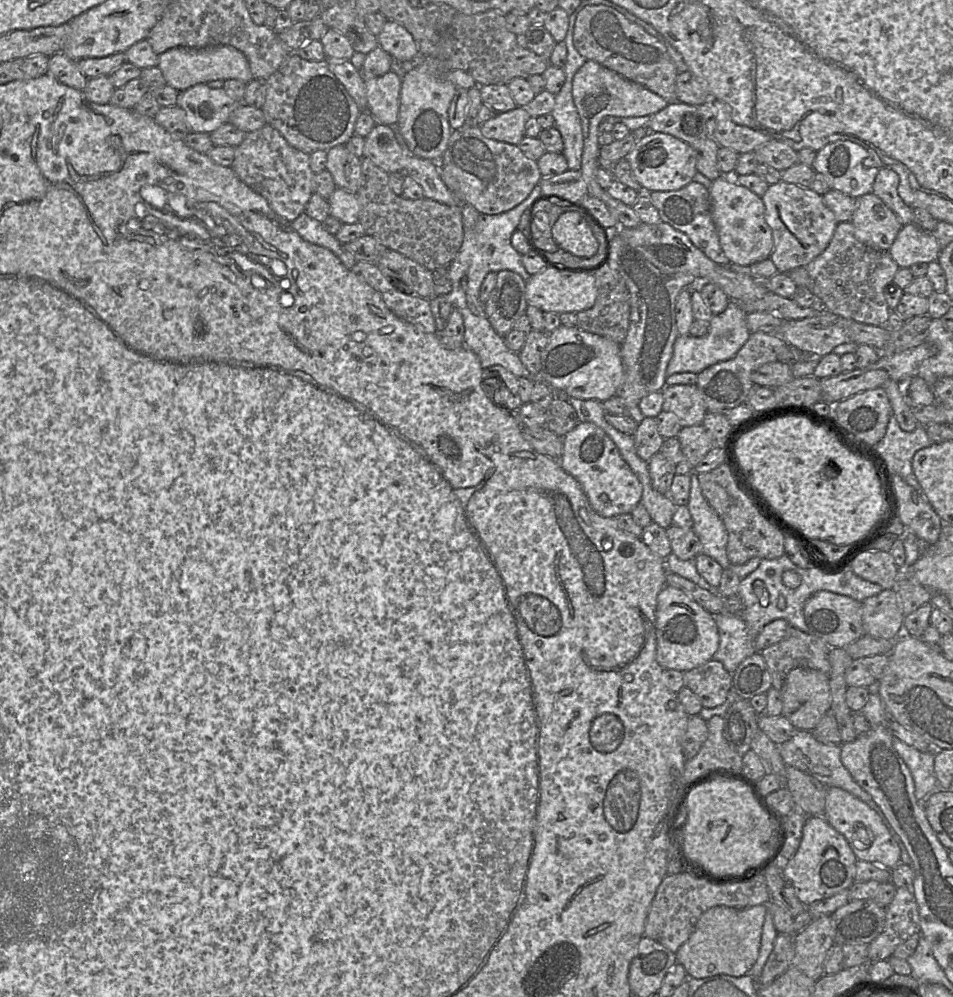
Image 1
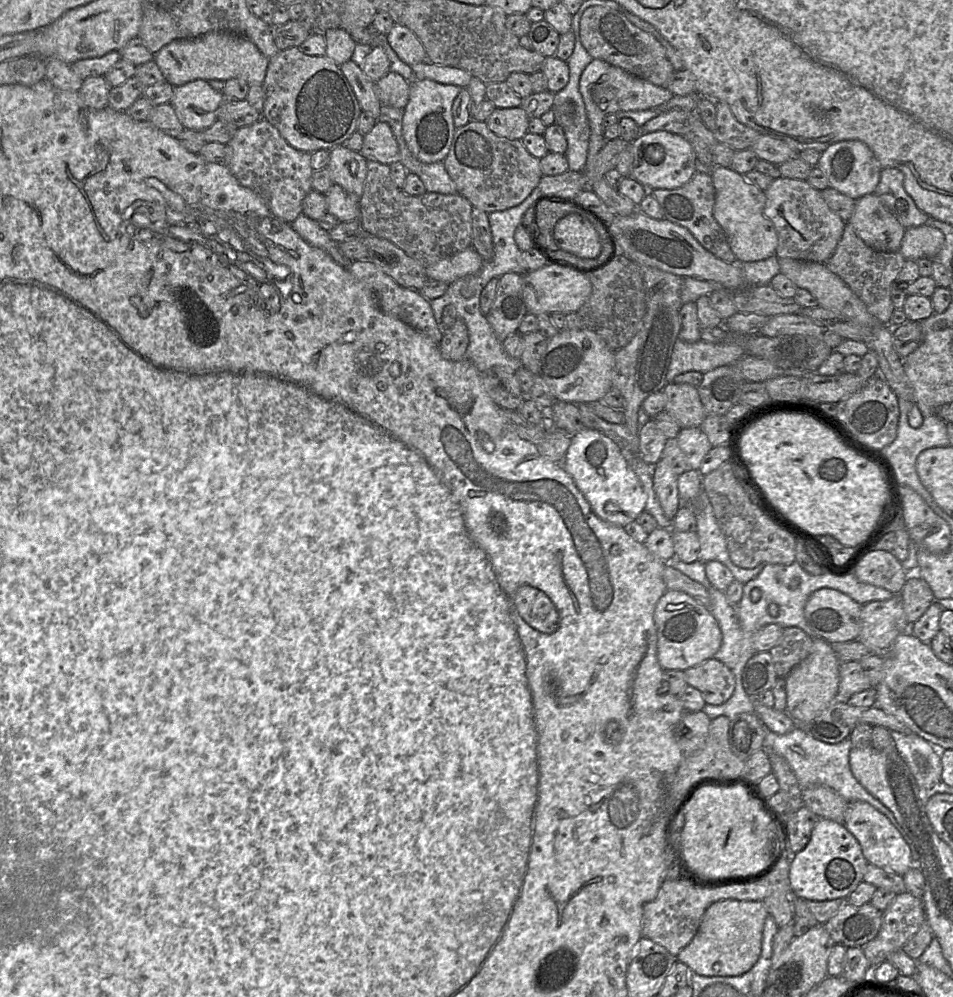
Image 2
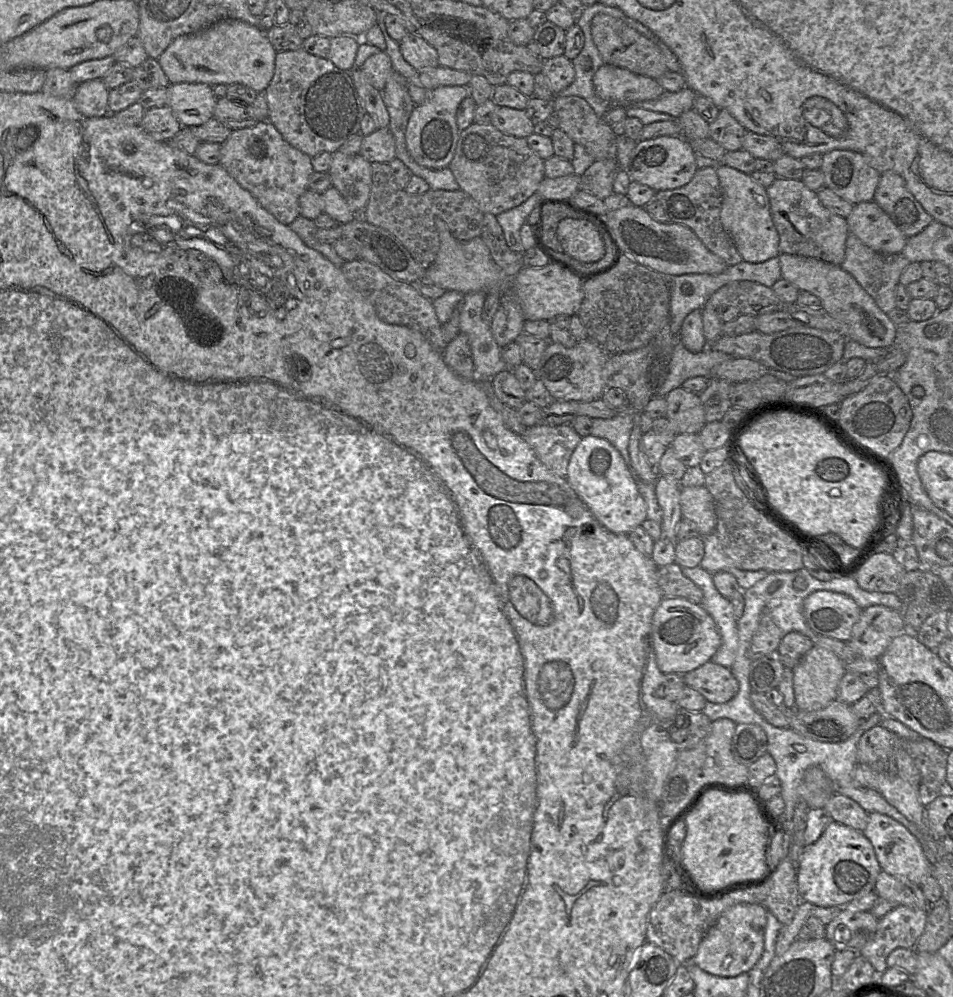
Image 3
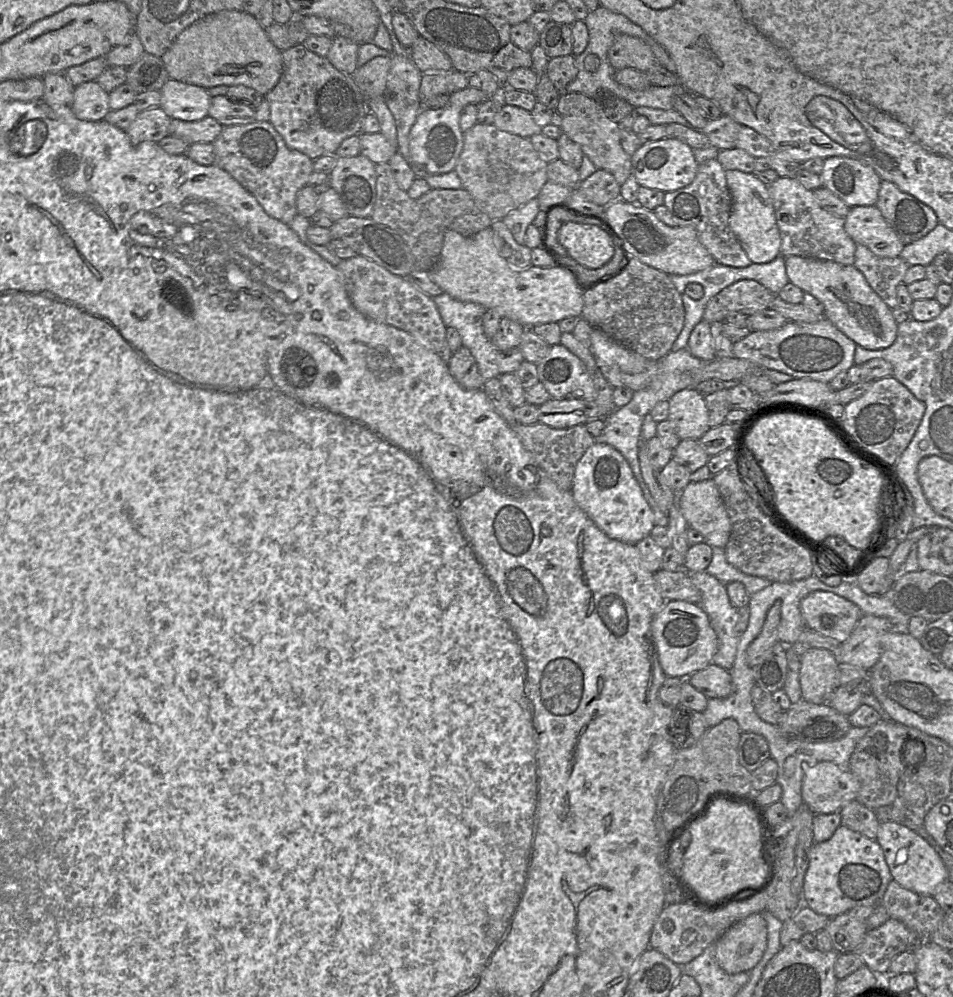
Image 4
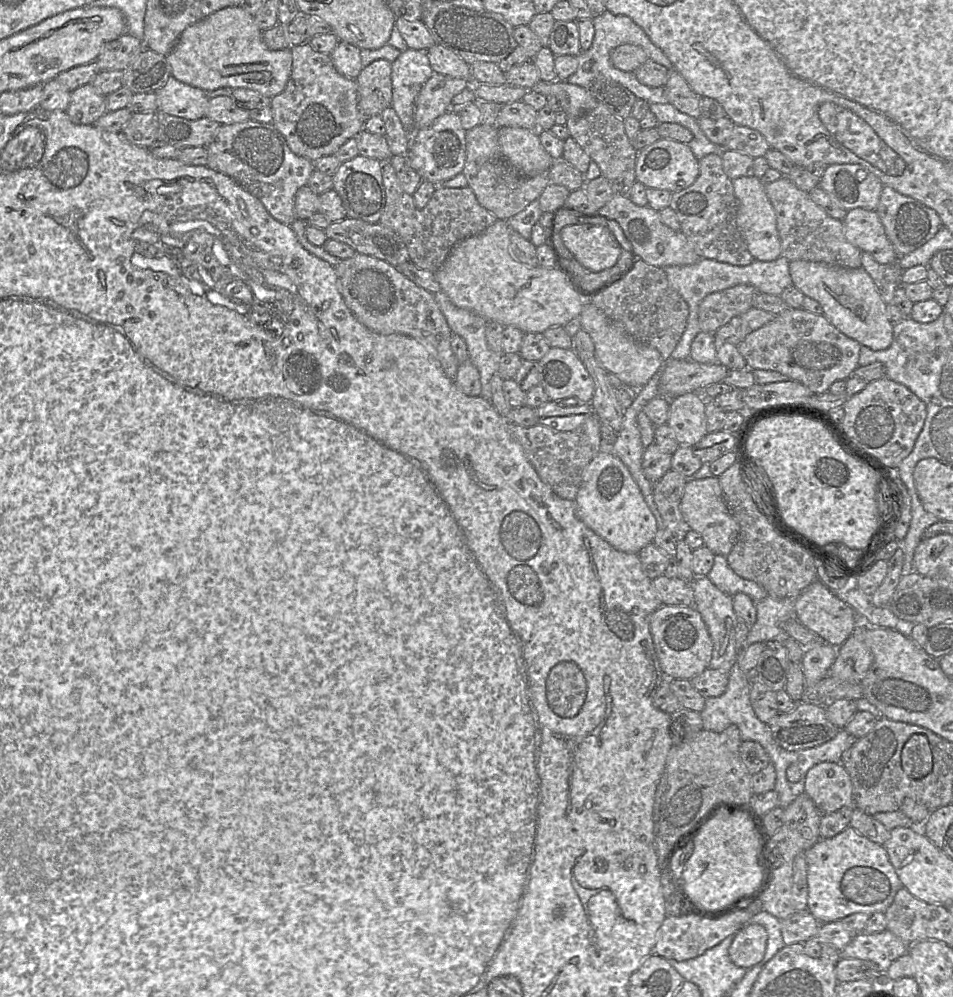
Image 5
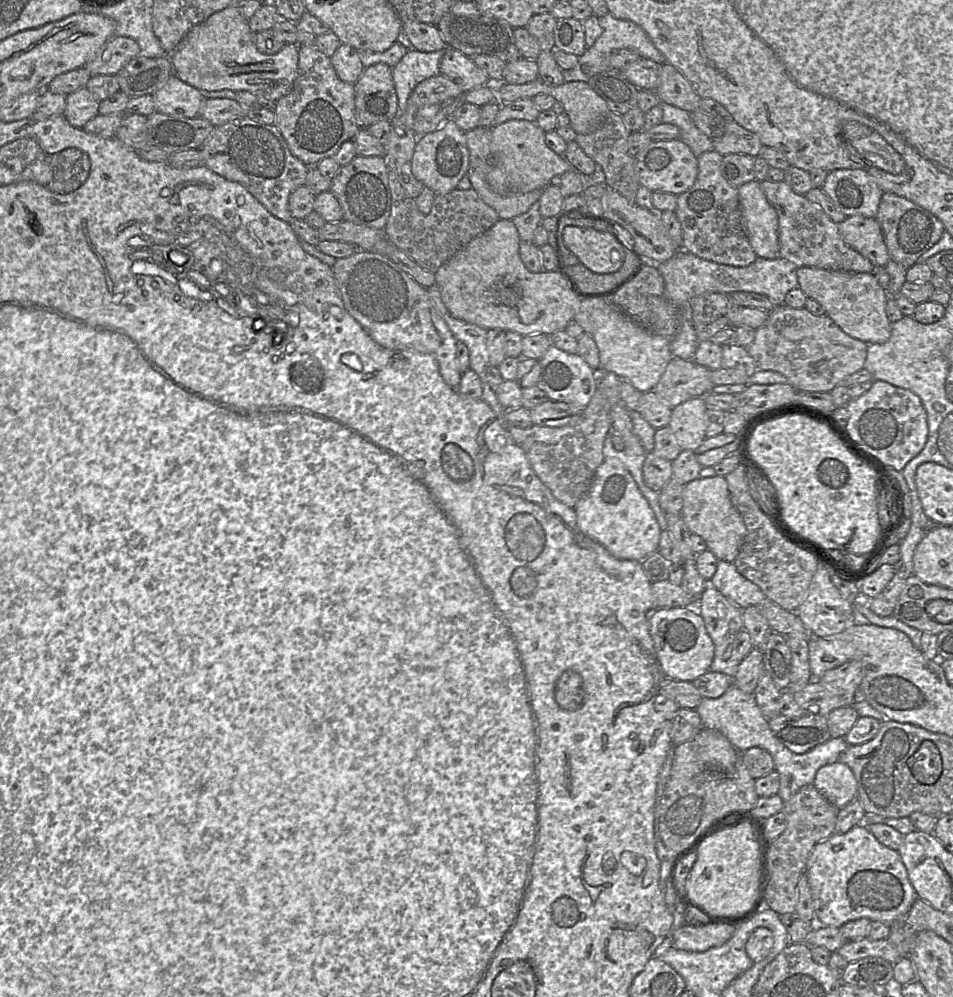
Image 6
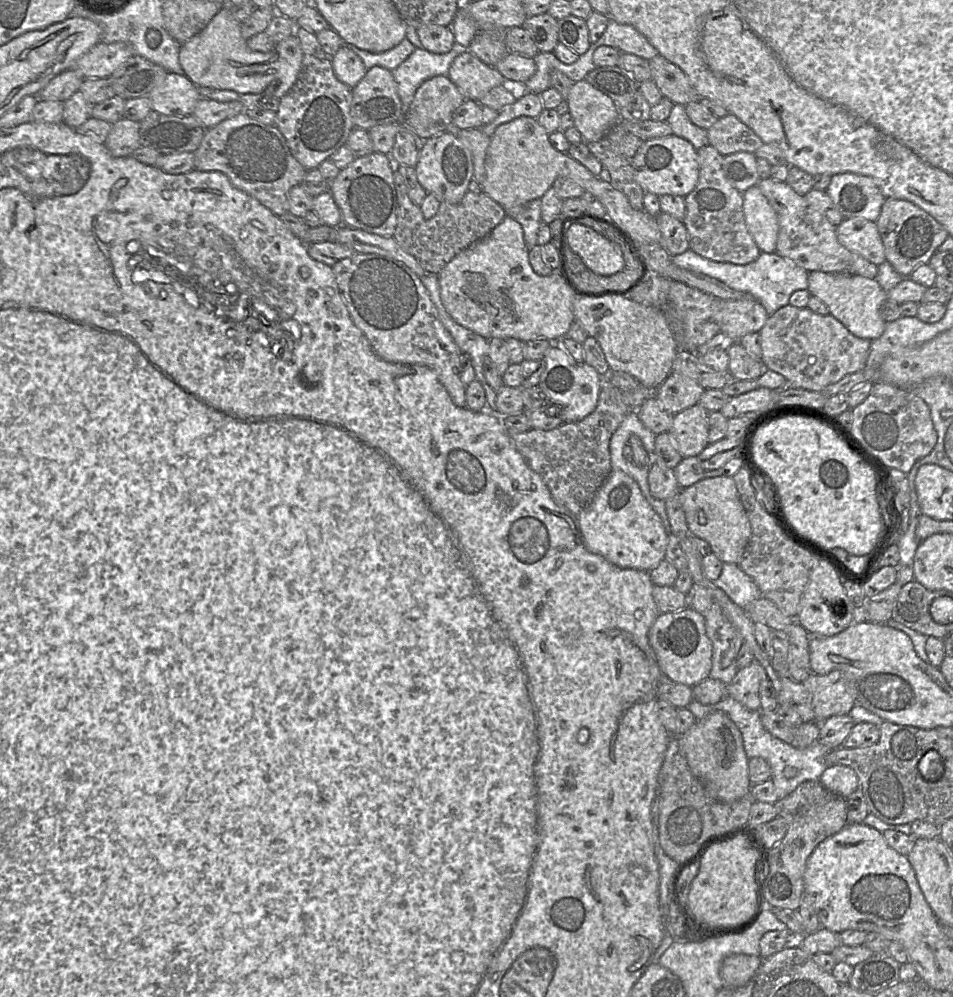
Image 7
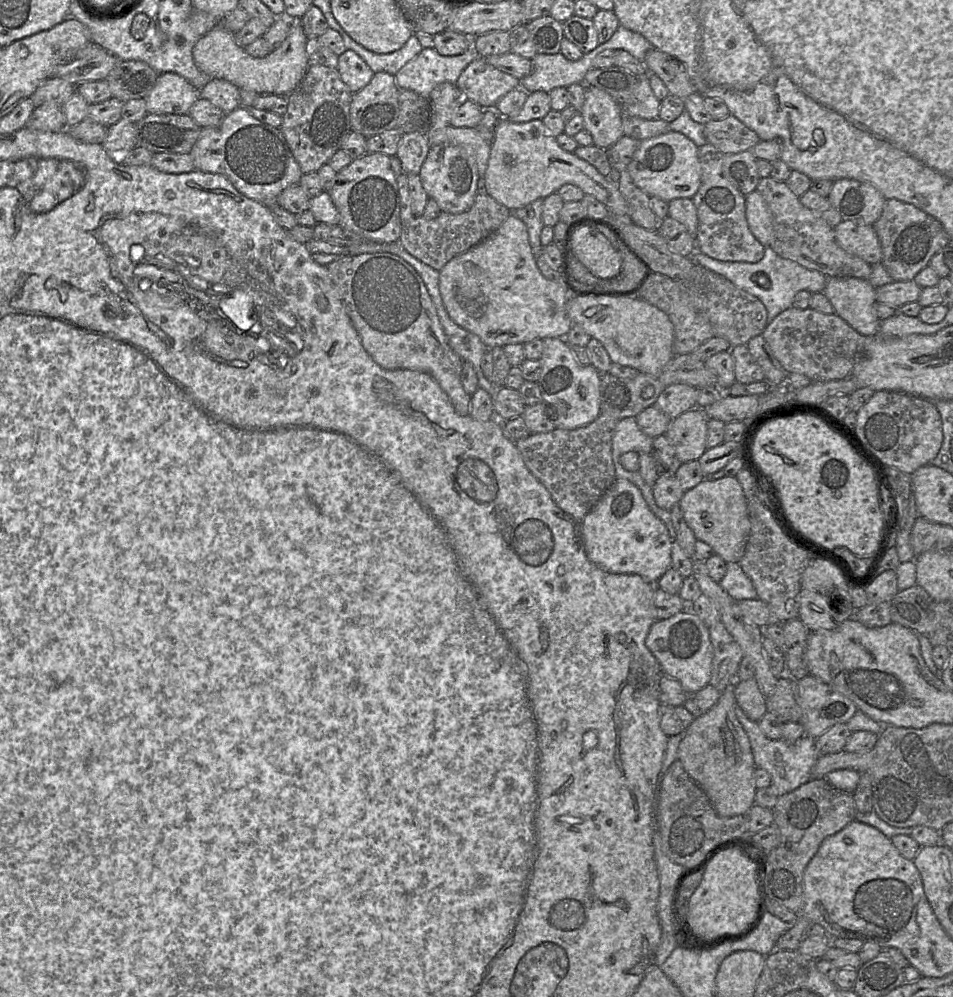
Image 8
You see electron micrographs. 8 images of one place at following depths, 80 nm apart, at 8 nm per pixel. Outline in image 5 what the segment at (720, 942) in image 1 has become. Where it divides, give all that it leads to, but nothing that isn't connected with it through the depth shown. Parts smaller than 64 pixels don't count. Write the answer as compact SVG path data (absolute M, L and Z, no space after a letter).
M748 923L735 934L729 957L736 966L749 970L763 959L767 941L767 931L763 926Z

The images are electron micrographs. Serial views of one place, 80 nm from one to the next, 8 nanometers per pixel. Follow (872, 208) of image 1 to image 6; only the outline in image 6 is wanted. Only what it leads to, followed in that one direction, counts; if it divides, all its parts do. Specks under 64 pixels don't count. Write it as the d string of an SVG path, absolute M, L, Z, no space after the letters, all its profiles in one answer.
M862 215L846 217L839 225L844 242L875 266L886 267L890 261L882 229L875 217Z

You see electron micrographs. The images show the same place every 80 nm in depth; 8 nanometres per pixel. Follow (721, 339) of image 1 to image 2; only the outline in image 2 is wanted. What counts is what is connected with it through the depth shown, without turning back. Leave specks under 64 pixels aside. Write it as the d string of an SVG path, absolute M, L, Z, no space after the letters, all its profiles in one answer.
M677 339L666 375L667 383L682 373L695 371L705 374L721 366L731 365L745 356L738 344L713 344L702 339L689 343Z

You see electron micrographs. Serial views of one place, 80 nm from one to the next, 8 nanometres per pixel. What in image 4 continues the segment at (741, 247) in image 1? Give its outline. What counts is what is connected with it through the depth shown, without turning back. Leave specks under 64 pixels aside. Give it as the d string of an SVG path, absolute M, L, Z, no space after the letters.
M739 170L725 171L732 198L729 227L753 263L768 263L781 255L781 236L777 227L774 206L765 185L754 173Z

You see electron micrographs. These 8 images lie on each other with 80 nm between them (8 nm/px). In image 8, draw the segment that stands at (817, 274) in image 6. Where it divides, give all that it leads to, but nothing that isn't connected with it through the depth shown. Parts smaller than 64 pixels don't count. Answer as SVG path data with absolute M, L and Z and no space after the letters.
M827 277L822 293L834 308L834 313L862 336L878 333L880 320L875 314L876 288L868 280L855 277Z

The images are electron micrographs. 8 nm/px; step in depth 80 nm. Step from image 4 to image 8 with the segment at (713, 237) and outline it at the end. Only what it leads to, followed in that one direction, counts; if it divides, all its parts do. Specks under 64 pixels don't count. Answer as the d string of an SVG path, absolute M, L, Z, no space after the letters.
M710 143L698 149L701 184L692 198L698 216L696 250L720 261L756 263L763 258L765 247L754 237L748 227L746 196L723 175L725 156Z

